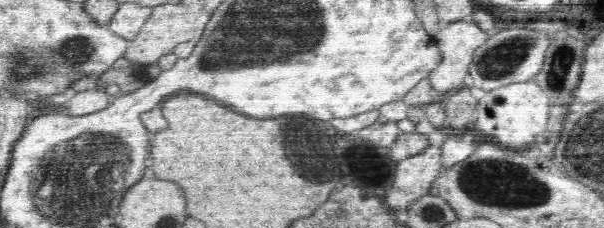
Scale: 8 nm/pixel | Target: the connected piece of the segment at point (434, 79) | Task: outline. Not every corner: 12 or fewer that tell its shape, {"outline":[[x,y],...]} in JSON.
{"outline":[[469,19],[434,37],[442,59],[428,75],[438,92],[465,87],[489,36]]}

